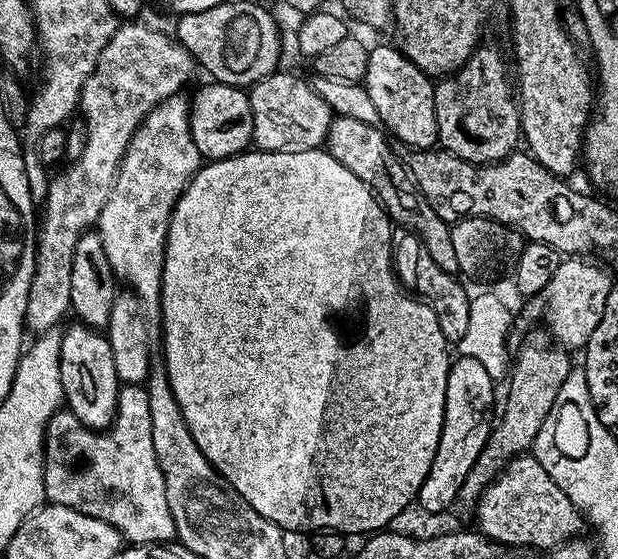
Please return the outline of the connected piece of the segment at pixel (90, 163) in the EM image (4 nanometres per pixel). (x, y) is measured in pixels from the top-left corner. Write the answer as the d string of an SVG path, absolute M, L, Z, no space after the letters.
M123 23L118 26L113 35L113 39L109 39L109 43L105 43L105 47L101 51L101 55L97 59L97 63L93 67L93 71L89 75L89 79L85 79L85 87L81 91L81 99L79 100L78 112L81 114L82 120L87 122L87 142L85 143L85 151L81 151L79 158L76 161L70 162L66 167L64 173L59 173L50 178L47 183L47 198L41 203L41 228L37 233L37 240L35 243L35 274L31 280L29 287L29 299L27 300L27 320L25 322L28 330L32 329L32 334L38 335L56 328L60 324L59 320L63 316L68 316L71 308L71 277L73 272L73 250L77 247L77 239L81 239L83 233L88 232L98 222L101 211L105 207L105 203L109 199L109 195L113 191L113 183L115 176L119 170L121 159L125 155L125 151L129 147L129 143L133 139L133 135L137 131L137 127L145 119L145 115L149 115L149 111L153 111L155 105L161 104L167 97L176 96L180 92L179 89L191 77L191 65L193 69L193 58L191 52L183 45L180 45L178 40L166 37L163 33L158 33L155 29L150 29L147 25L135 25L139 23Z

